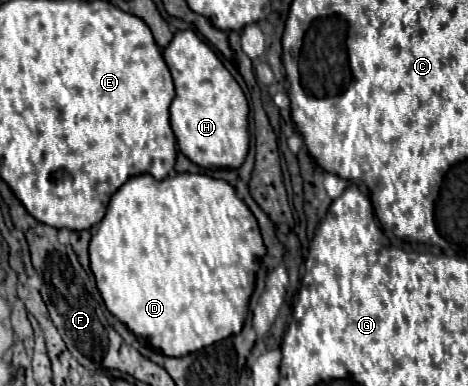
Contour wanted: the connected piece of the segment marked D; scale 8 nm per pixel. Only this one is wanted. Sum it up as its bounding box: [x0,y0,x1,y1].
[89,172,266,357]

